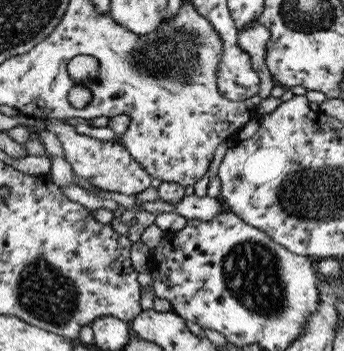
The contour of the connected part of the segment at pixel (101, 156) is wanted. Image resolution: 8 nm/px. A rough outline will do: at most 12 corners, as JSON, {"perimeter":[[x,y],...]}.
{"perimeter":[[63,120],[65,159],[99,190],[135,196],[151,176],[121,142],[80,135]]}

